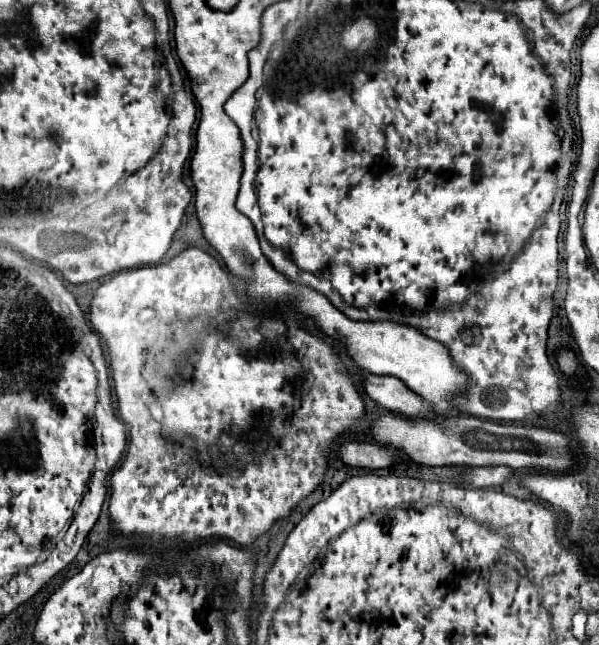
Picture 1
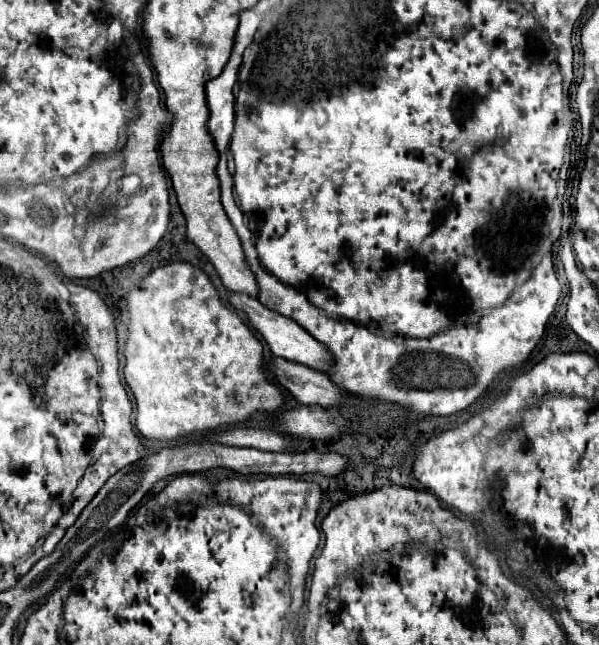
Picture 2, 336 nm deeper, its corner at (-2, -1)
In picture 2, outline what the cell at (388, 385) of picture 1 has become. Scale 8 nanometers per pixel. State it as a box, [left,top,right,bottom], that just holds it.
[227,291,331,371]

